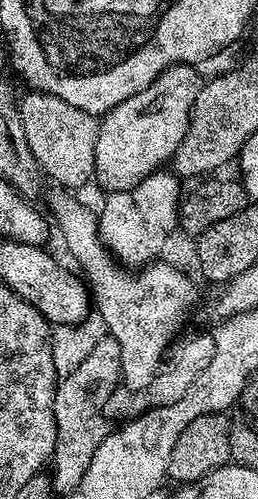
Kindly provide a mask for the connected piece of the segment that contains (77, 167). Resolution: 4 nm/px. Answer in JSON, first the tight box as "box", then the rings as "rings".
{"box":[17,92,100,192],"rings":[[[27,92],[24,98],[22,95],[18,99],[17,105],[29,152],[33,152],[40,171],[59,185],[56,187],[67,192],[79,192],[75,190],[95,177],[100,119],[89,112],[81,112],[81,108],[73,108],[73,104],[65,104],[65,100],[52,94]]]}

